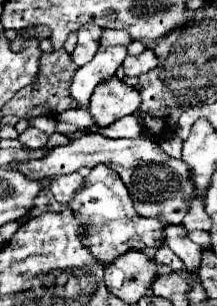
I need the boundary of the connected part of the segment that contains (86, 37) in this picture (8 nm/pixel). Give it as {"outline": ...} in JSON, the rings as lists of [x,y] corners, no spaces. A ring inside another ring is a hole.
{"outline":[[[87,24],[87,26],[79,28],[79,42],[77,42],[75,52],[71,54],[71,58],[75,60],[77,66],[91,62],[91,58],[97,54],[99,42],[101,42],[101,32],[103,32],[103,28],[95,26],[95,24]]]}

